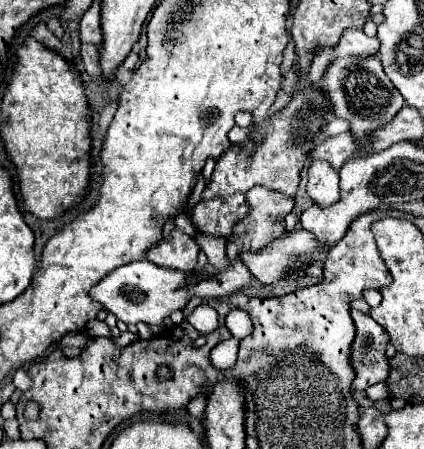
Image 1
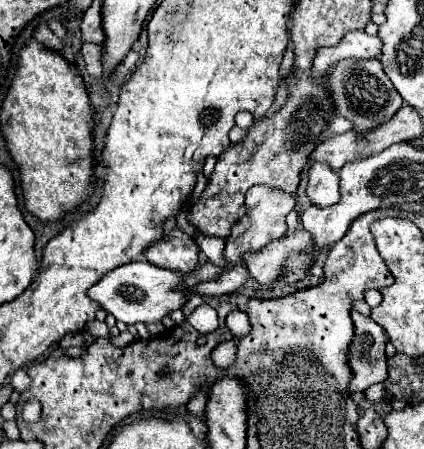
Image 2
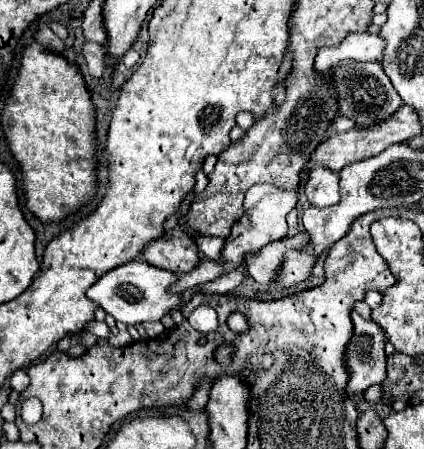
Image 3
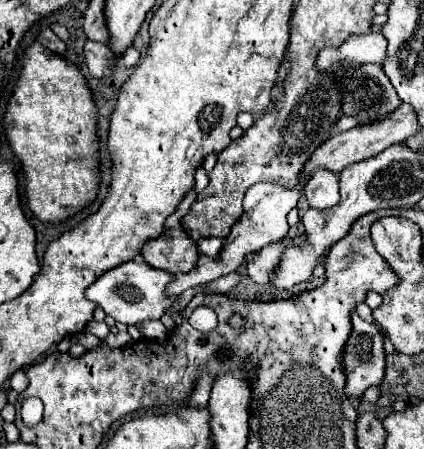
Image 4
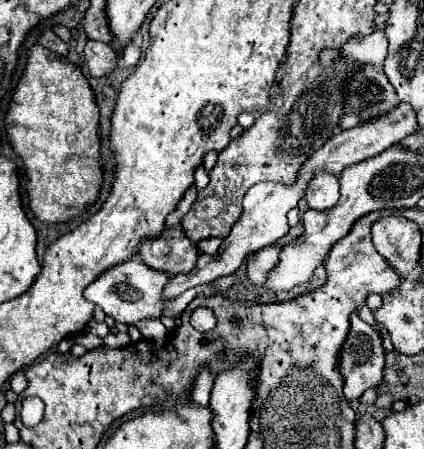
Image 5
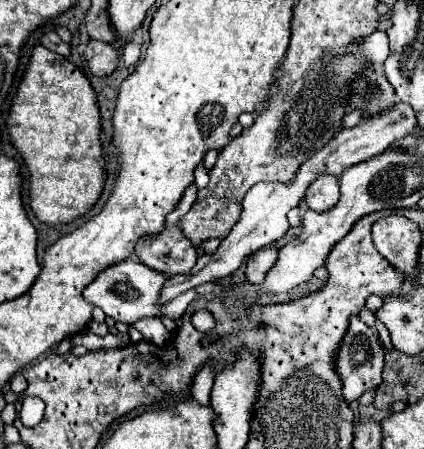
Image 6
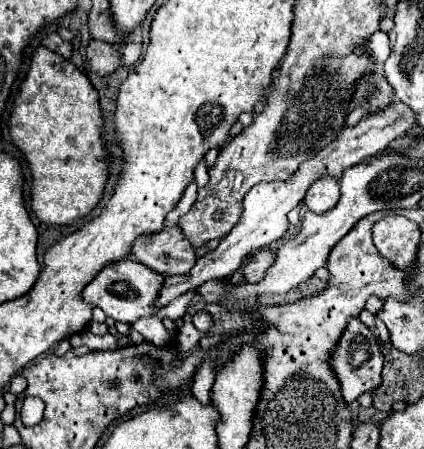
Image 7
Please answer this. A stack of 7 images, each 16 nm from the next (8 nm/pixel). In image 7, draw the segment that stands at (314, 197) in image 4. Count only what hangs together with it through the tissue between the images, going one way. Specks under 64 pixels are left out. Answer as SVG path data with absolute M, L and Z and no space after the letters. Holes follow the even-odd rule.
M320 176L308 188L308 192L304 196L308 210L312 210L316 214L334 208L338 198L340 198L340 186L338 186L338 180L332 178L332 176Z

